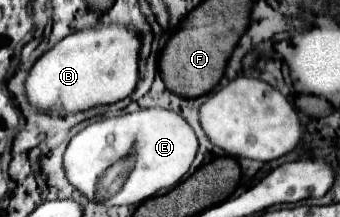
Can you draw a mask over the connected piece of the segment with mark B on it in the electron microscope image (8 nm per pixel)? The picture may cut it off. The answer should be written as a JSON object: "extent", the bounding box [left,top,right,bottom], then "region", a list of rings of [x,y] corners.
{"extent":[25,24,141,114],"region":[[[95,24],[65,36],[31,68],[25,90],[33,108],[47,114],[71,114],[127,98],[139,80],[141,38],[135,28]]]}

